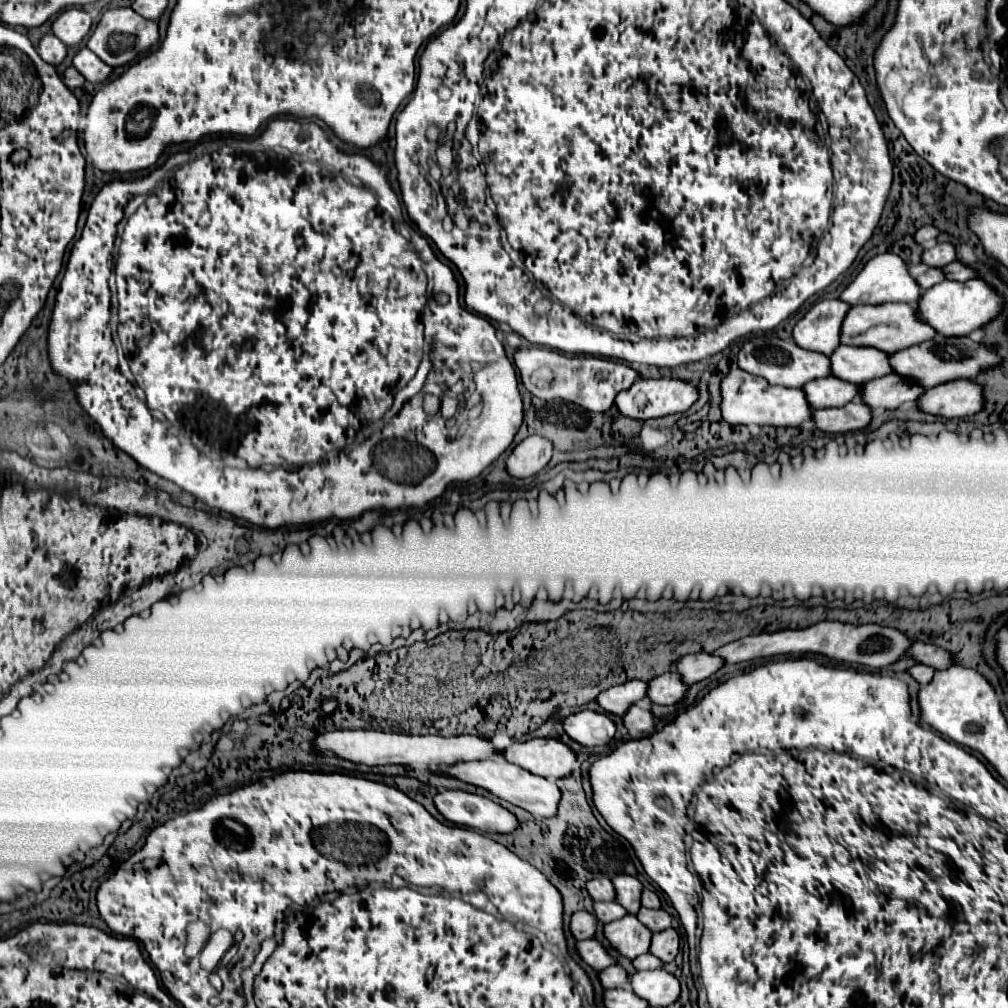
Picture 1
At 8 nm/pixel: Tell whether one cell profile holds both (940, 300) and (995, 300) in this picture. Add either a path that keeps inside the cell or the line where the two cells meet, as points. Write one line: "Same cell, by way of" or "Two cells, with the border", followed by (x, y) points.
Same cell, by way of (978, 306)

